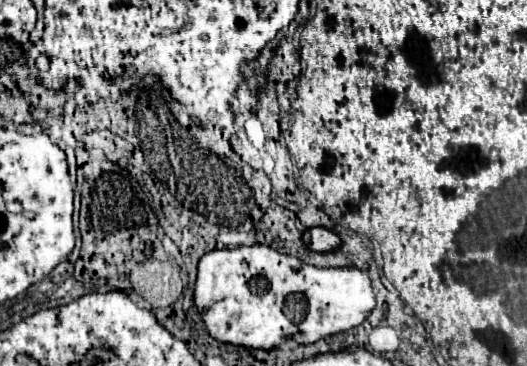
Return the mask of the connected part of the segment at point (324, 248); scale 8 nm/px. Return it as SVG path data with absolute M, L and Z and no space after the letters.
M310 228L310 230L304 232L302 240L304 240L304 244L308 248L312 248L316 252L322 252L322 254L332 252L332 250L340 248L340 244L342 244L342 240L334 232L326 230L326 228Z

